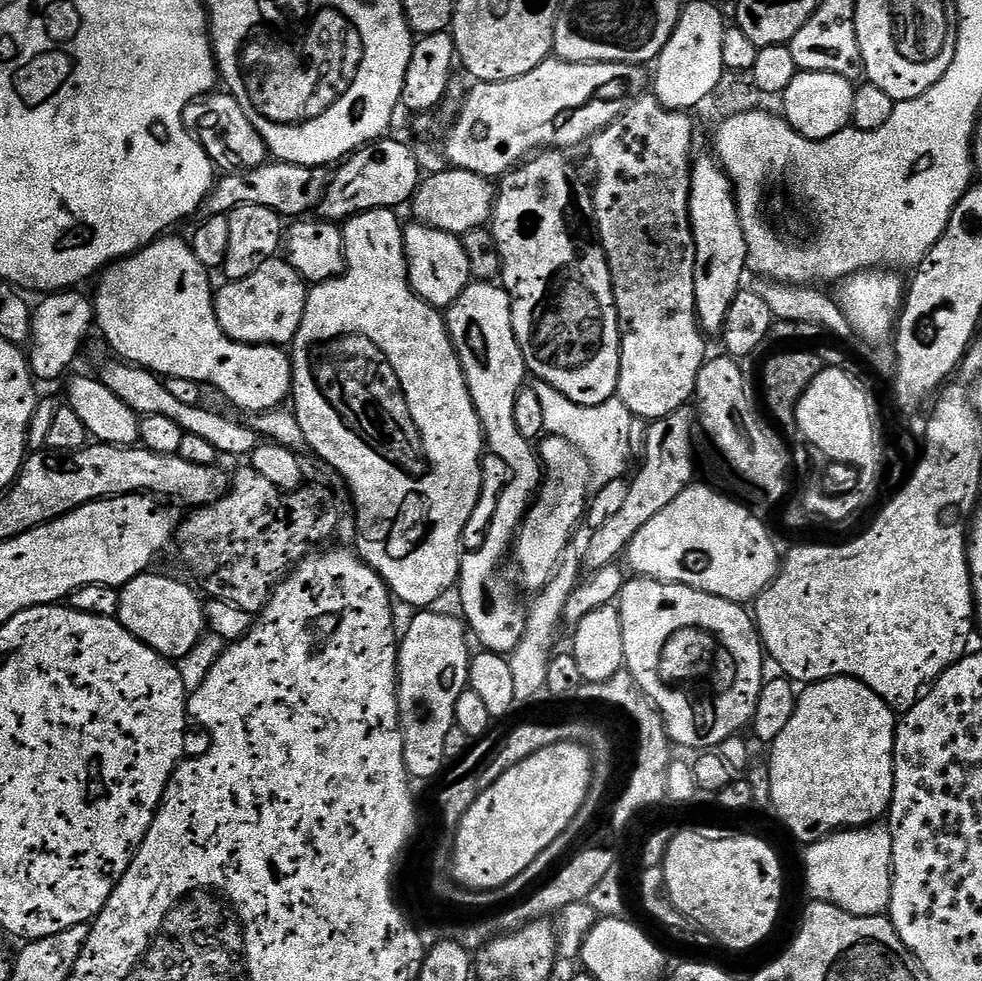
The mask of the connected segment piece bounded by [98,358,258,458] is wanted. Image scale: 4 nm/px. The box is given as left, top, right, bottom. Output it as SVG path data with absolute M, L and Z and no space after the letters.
M112 358L112 361L98 373L98 379L102 386L106 386L106 390L112 391L121 402L126 402L126 406L130 406L130 410L134 410L137 416L143 418L150 414L162 414L166 418L174 418L174 422L182 426L185 434L206 438L206 442L210 442L210 446L214 446L214 450L221 457L248 458L257 446L258 437L250 425L243 424L232 416L223 416L212 408L204 408L203 403L186 406L186 402L178 402L178 398L170 394L167 383L149 368L139 368L137 364L130 364L127 360Z

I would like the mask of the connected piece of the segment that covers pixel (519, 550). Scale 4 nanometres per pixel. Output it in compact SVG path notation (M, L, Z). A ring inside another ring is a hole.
M545 435L539 445L538 455L546 469L544 482L514 541L514 560L516 556L520 576L532 594L543 591L555 575L563 551L571 542L583 517L591 486L590 462L582 450L565 437Z

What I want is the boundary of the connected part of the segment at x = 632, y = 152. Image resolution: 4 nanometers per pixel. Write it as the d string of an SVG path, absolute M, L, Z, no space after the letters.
M645 94L636 97L625 112L613 124L607 124L598 135L592 137L592 164L596 167L596 188L591 189L592 209L596 215L596 236L604 256L608 259L608 269L614 290L614 302L620 319L620 373L616 396L625 404L633 417L645 422L661 420L678 409L685 407L695 397L698 374L702 370L706 359L704 353L705 333L702 331L700 321L696 319L696 299L694 298L694 262L696 261L696 247L694 234L690 222L690 178L692 177L692 143L696 140L696 124L691 120L688 112L675 112L658 100L655 94Z

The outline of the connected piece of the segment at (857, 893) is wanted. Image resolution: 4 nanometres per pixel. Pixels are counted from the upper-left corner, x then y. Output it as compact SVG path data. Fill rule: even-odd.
M865 826L833 832L803 851L804 880L813 901L833 904L855 916L887 913L892 889L892 839L887 827Z

